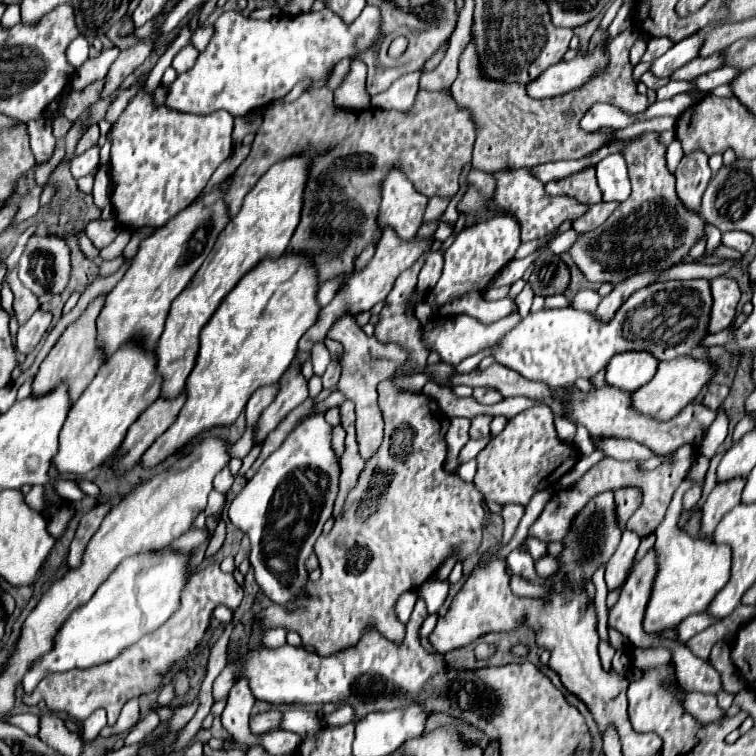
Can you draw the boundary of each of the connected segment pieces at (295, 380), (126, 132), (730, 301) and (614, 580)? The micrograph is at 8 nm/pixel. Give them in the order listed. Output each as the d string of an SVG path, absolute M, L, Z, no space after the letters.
M291 366L279 380L281 390L271 406L267 406L255 426L255 444L261 444L271 430L277 428L277 424L301 402L307 400L307 382L301 376L301 372Z
M143 88L139 94L129 102L125 112L113 124L111 136L111 178L113 178L113 208L117 220L123 226L133 230L151 226L163 226L171 216L187 208L207 186L211 174L217 166L229 158L233 151L233 116L225 110L217 110L209 116L193 116L193 114L179 114L175 110L167 110L167 106L153 106L153 96L145 94Z
M719 276L711 280L711 294L713 294L713 306L711 306L711 322L707 334L721 332L731 324L731 320L735 318L737 302L741 298L741 290L735 280Z
M631 530L623 532L619 548L607 562L607 570L605 570L605 582L607 582L609 590L617 590L623 586L625 578L629 576L629 572L633 568L633 560L635 560L639 542L641 542L641 538L635 532L631 532Z

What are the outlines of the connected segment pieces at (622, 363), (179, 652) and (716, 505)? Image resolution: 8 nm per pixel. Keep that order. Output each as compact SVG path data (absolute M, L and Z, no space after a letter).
M647 352L615 354L607 366L607 384L635 392L655 376L657 366L659 360Z
M205 564L191 576L191 582L187 582L187 590L183 590L183 602L179 610L159 630L141 638L135 646L129 646L117 658L105 664L87 670L51 674L33 690L33 694L25 696L23 704L37 706L41 700L45 700L51 712L65 712L77 720L85 720L97 708L105 708L109 716L109 726L113 726L127 700L159 688L161 678L169 674L171 664L185 660L197 648L197 644L203 640L205 628L217 604L227 604L227 608L235 610L239 608L241 600L243 588L235 582L233 574L223 574L217 564Z
M731 478L727 482L717 482L715 488L711 490L711 494L705 500L703 506L703 534L709 536L713 534L715 526L719 524L719 520L741 502L741 492L745 488L745 478Z

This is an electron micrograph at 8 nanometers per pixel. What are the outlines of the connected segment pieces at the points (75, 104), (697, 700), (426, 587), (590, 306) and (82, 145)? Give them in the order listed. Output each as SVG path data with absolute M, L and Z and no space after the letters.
M98 80L81 91L71 92L64 108L64 117L74 123L89 106L101 99L104 83L104 80Z
M699 692L685 694L683 704L685 710L701 722L715 722L725 716L725 712L717 706L717 698L713 694L699 694Z
M427 580L417 594L421 594L421 598L427 602L427 610L429 614L437 614L439 608L443 606L447 594L449 594L449 582L437 582L437 580Z
M581 288L581 290L573 296L571 308L575 308L575 310L585 310L585 312L593 312L599 302L601 302L601 298L599 298L599 294L597 294L595 290Z
M93 124L93 134L91 134L91 132L85 134L85 136L81 138L81 142L79 142L79 154L83 154L85 150L89 150L91 146L95 146L97 140L99 140L99 128L97 128L97 124Z

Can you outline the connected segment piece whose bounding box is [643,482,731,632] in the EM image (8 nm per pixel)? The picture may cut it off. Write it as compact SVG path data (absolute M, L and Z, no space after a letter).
M683 482L679 486L663 522L655 530L655 536L657 536L655 550L659 552L657 554L659 572L655 576L651 600L643 620L645 632L661 632L669 626L681 624L691 614L701 614L703 610L707 610L715 594L731 578L731 548L727 544L715 544L713 540L707 540L707 538L693 538L687 532L677 530L677 522L683 512L681 496L691 486L693 486L691 482Z

